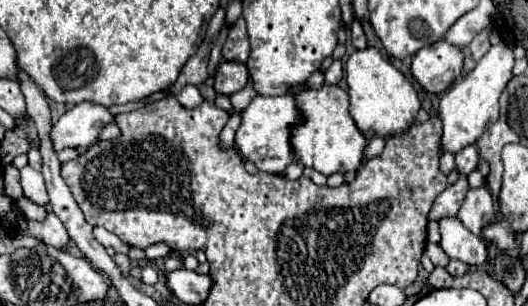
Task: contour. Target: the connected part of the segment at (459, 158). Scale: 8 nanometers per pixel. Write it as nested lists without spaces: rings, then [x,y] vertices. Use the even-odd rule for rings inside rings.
[[[474,145],[464,147],[460,153],[456,153],[456,169],[460,175],[470,175],[478,165],[478,151]]]

